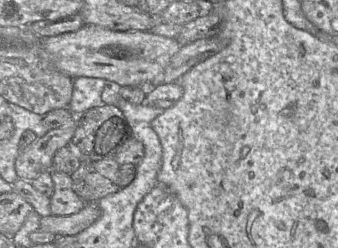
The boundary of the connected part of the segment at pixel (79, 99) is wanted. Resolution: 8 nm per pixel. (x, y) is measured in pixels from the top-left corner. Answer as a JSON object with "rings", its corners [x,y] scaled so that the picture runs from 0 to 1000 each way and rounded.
{"rings":[[[231,310],[216,319],[213,395],[204,415],[204,444],[237,468],[257,444],[302,427],[302,367],[311,343],[308,319],[275,310]]]}

